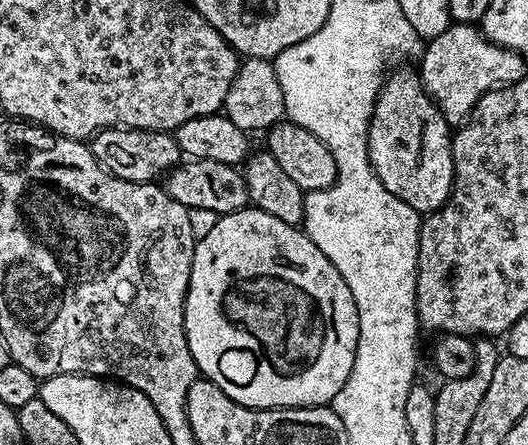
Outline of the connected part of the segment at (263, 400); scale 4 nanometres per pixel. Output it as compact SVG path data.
M247 206L238 212L219 216L216 226L213 226L204 237L196 240L190 267L190 281L186 291L184 330L188 338L188 350L196 362L199 373L216 386L220 386L224 394L228 394L228 398L249 408L326 406L333 401L340 386L344 386L354 365L358 345L358 311L356 302L352 302L352 290L348 290L348 282L344 282L340 270L336 270L332 262L328 262L326 255L307 238L301 227L280 222L280 218L272 218L272 214L264 214L259 208Z

